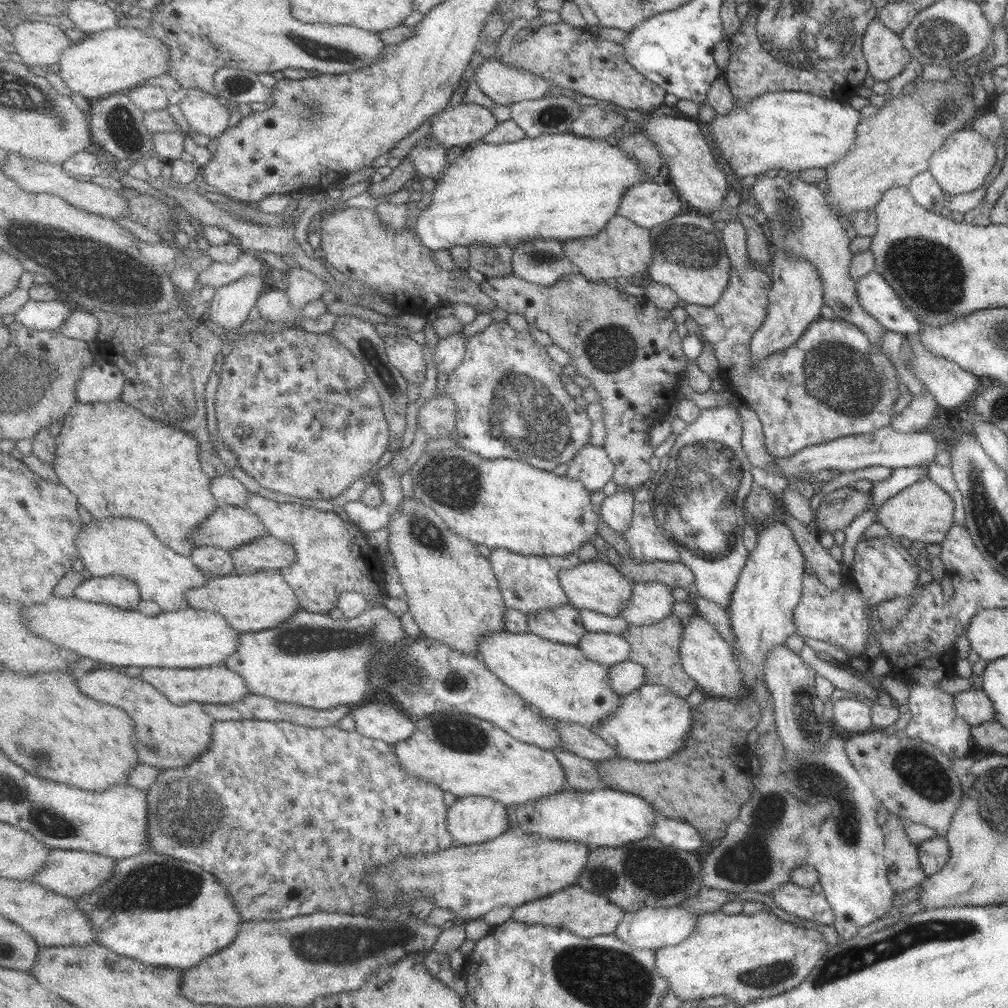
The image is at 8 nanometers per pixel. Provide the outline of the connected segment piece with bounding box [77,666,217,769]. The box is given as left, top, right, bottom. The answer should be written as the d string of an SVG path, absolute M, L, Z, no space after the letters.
M98 666L79 676L81 674L85 676L77 682L87 696L119 706L134 719L134 744L141 763L160 769L181 768L206 753L213 745L214 724L217 720L206 711L203 702L191 701L182 705L171 702L166 694L150 682L145 682L141 676L127 676L118 668Z

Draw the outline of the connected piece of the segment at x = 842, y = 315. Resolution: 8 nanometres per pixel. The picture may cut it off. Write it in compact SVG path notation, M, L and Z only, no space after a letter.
M780 173L774 178L759 179L755 181L751 190L753 191L753 198L756 200L756 206L759 206L761 212L765 214L761 222L767 236L772 239L770 241L771 246L775 246L775 249L783 247L788 255L809 261L816 268L816 272L820 274L824 304L833 310L837 318L855 326L861 333L867 335L869 342L872 342L872 345L875 345L882 352L879 335L887 331L870 314L860 308L856 301L856 280L848 276L848 266L852 257L848 249L850 240L841 227L840 221L837 220L839 216L830 208L829 204L826 204L823 192L815 184L805 183L797 179L794 174L788 173Z

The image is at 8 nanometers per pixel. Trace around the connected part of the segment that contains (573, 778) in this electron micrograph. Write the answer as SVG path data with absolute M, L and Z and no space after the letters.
M553 749L553 754L557 754L558 759L566 769L570 791L591 791L593 788L602 788L603 782L598 777L595 760L587 760L582 756L577 756L572 752L563 749Z

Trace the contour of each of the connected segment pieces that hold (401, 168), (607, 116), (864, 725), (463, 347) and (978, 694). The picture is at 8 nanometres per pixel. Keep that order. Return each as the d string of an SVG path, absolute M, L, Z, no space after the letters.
M407 155L394 170L386 172L381 182L371 185L368 190L371 197L389 197L395 192L408 187L409 183L418 177L414 162Z
M584 106L583 116L577 118L571 132L583 138L605 140L617 128L622 128L625 119L625 116L613 110L603 110L601 106Z
M841 697L832 704L830 723L837 724L847 732L861 733L871 726L870 707L855 699Z
M462 332L442 338L436 346L433 361L438 372L453 373L465 360L469 337L463 337Z
M969 688L953 694L952 707L969 726L975 726L993 718L993 707L989 698L979 689Z

